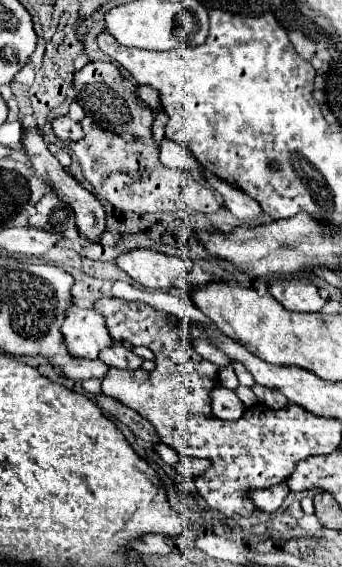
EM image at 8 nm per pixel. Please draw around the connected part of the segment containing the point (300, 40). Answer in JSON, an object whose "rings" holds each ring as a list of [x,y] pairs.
{"rings":[[[289,31],[289,39],[291,39],[295,51],[297,51],[305,61],[311,61],[311,59],[313,59],[313,55],[315,55],[315,41],[307,39],[301,31]]]}

